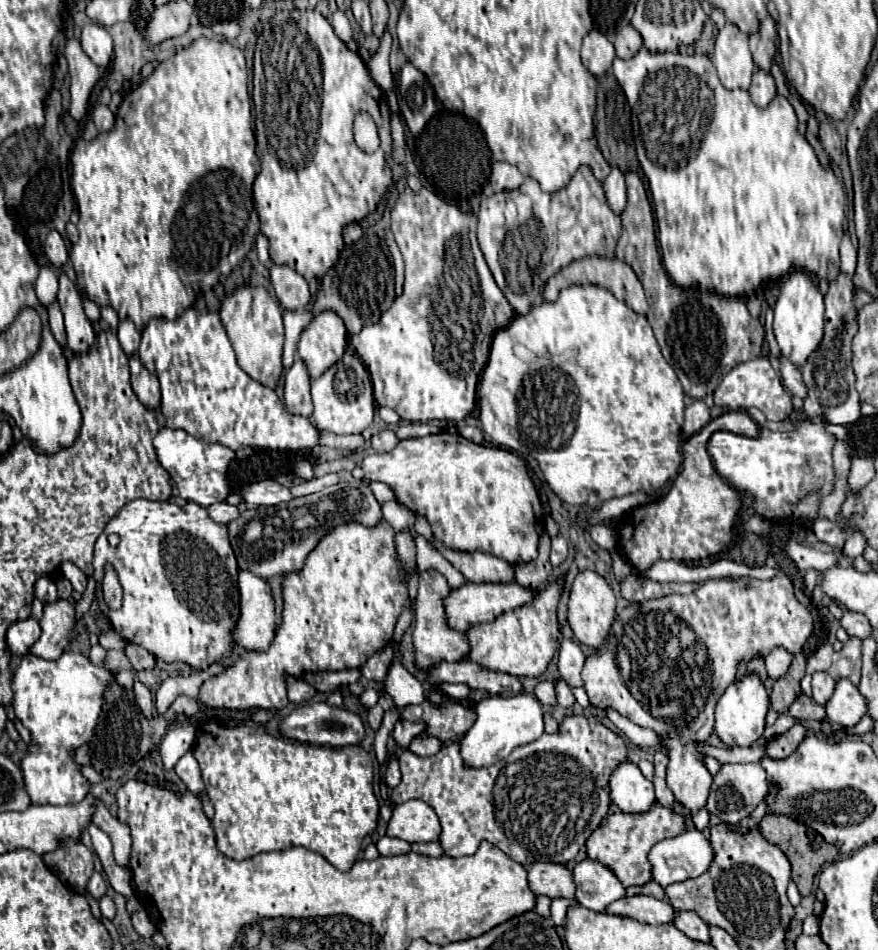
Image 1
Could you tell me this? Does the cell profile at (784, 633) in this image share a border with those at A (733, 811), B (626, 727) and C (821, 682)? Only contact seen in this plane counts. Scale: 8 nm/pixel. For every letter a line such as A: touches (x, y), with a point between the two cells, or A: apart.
A: touches (709, 791)
B: touches (637, 724)
C: apart

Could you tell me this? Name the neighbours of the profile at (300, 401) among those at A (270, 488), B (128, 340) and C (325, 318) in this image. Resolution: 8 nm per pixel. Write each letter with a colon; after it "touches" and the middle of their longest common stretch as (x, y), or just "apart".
A: apart
B: apart
C: touches (305, 366)

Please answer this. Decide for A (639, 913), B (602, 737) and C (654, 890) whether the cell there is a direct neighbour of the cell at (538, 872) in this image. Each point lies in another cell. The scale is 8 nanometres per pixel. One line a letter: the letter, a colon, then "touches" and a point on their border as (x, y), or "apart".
A: apart
B: touches (547, 861)
C: apart

